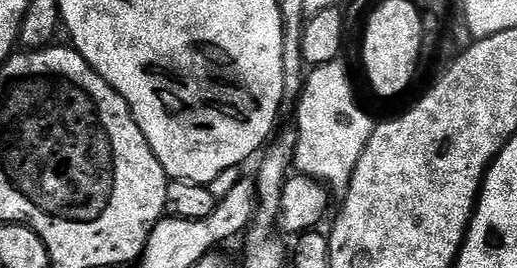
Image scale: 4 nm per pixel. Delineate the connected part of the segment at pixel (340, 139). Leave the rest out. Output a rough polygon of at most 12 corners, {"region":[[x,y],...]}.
{"region":[[342,61],[298,101],[293,170],[345,192],[375,120]]}

